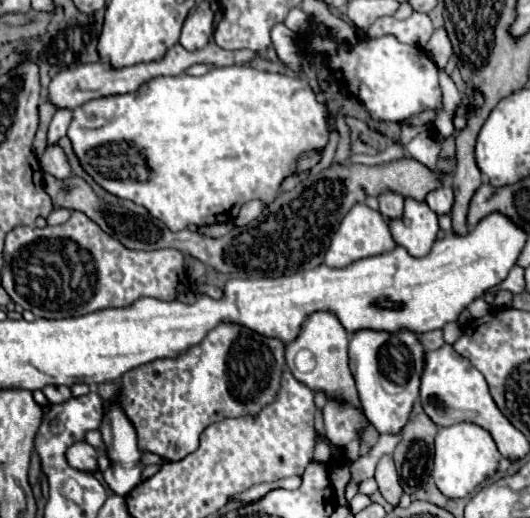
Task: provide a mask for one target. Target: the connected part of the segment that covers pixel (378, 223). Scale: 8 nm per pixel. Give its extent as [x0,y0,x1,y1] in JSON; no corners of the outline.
[324,203,396,267]

